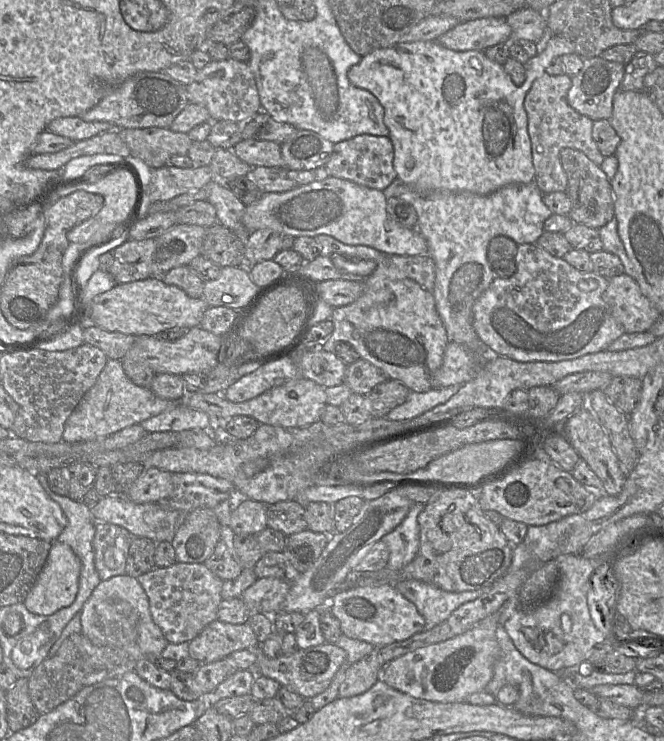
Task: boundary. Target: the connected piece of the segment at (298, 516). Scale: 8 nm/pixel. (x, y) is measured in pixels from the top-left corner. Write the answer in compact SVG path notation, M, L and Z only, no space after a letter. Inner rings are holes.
M280 501L268 506L267 524L286 536L308 529L306 506L297 501Z

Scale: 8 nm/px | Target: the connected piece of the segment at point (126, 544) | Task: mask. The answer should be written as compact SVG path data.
M96 523L94 560L101 581L126 574L126 560L132 538L133 535L121 526Z

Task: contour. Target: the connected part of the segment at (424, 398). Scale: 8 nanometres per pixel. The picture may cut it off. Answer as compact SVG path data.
M456 384L443 388L432 388L426 392L410 391L406 401L393 408L388 414L389 420L405 420L414 418L422 413L445 403L458 392L463 384Z

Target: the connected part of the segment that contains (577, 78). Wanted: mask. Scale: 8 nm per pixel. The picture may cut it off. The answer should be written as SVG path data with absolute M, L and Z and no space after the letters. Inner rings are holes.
M600 56L584 59L582 69L571 78L568 104L592 121L610 120L613 98L620 89L625 64L607 61Z

